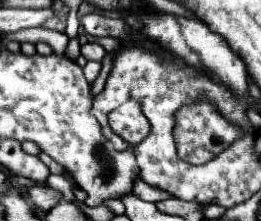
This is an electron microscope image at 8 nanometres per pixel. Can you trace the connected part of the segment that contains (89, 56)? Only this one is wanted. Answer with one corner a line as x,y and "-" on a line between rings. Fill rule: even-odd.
86,42
86,44
80,48
80,52
82,52
82,56
84,56
86,60
98,60
98,62
102,62
102,58
106,56
106,50
104,50
98,42

